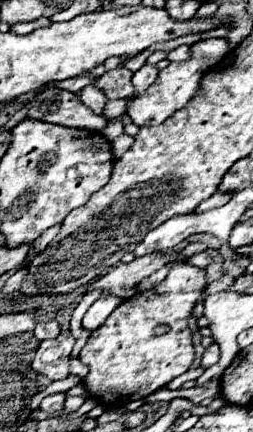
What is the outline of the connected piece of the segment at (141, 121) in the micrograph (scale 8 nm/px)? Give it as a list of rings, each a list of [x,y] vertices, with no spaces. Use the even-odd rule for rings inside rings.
[[[207,38],[191,44],[191,58],[185,62],[171,62],[165,70],[159,70],[159,78],[153,88],[145,90],[141,96],[131,96],[127,104],[127,116],[137,126],[157,126],[165,118],[169,118],[177,108],[183,108],[191,96],[201,88],[201,80],[213,64],[217,64],[229,52],[227,38]]]

